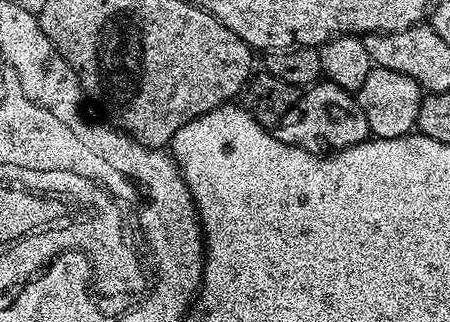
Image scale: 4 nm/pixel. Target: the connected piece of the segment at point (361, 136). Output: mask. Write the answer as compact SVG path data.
M317 82L301 95L300 101L276 125L274 135L282 142L308 152L328 154L333 150L349 148L369 139L366 114L362 114L360 101L345 88L327 82Z

